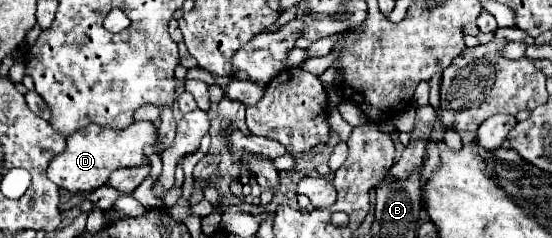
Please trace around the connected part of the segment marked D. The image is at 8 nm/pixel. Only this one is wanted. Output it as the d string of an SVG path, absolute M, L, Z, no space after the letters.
M133 123L131 127L127 129L105 129L105 127L99 127L99 125L87 125L83 129L77 129L73 135L67 137L67 147L63 153L55 155L47 167L47 177L61 189L69 189L71 193L91 193L95 191L97 187L105 185L105 181L109 179L109 175L115 171L115 169L121 169L121 167L139 167L145 159L143 155L143 147L145 145L153 145L157 139L157 129L155 125L151 123Z

